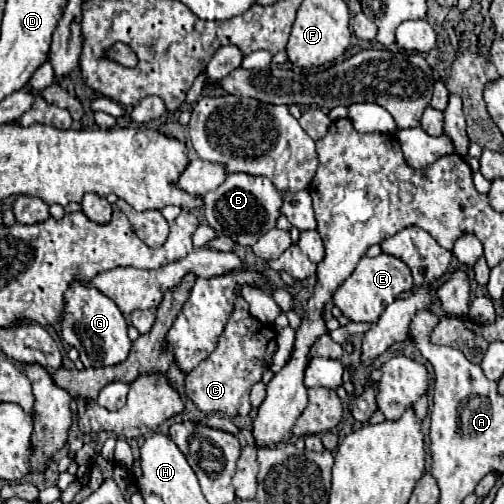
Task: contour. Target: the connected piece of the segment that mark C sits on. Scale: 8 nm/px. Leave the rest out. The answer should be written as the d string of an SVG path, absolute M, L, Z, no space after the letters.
M240 296L236 298L234 312L228 318L228 324L218 340L216 350L198 364L184 378L186 396L202 412L222 412L228 416L248 416L252 410L250 388L262 380L264 370L272 364L276 352L276 328L272 324L262 324L248 312L248 302Z

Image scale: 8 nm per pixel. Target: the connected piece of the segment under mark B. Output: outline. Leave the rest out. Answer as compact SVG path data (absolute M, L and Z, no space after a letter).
M230 174L214 192L204 196L204 204L206 220L216 234L224 234L242 246L254 246L262 234L276 226L276 220L280 218L282 196L264 176Z

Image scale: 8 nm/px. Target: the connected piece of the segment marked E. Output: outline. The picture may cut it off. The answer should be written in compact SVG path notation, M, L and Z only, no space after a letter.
M380 254L376 258L360 258L356 270L344 280L344 284L334 292L332 300L340 308L340 312L352 322L378 322L380 314L388 304L396 300L396 296L404 290L412 290L412 274L410 268L396 256Z

